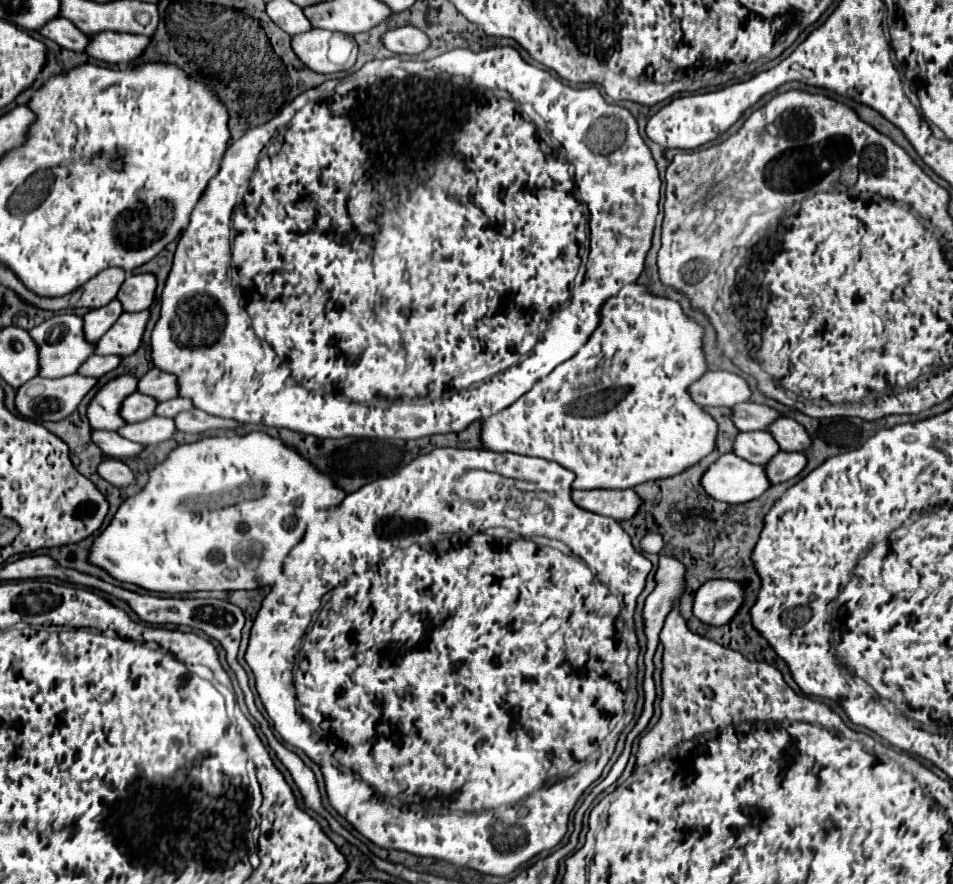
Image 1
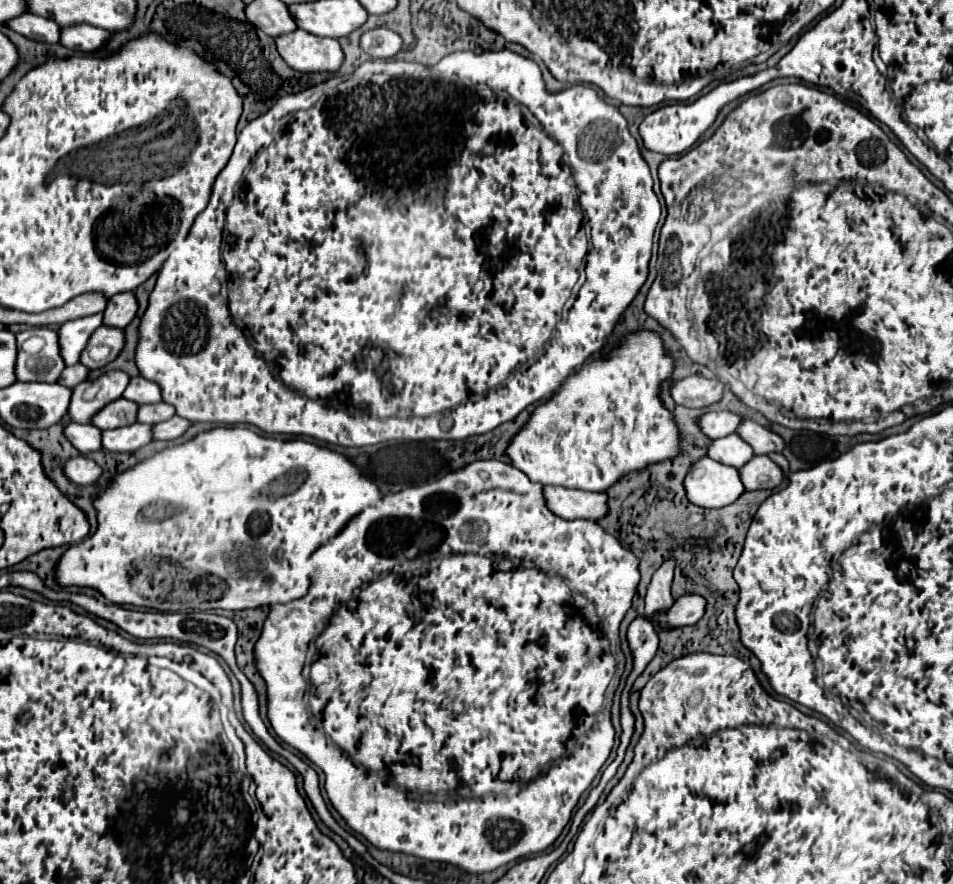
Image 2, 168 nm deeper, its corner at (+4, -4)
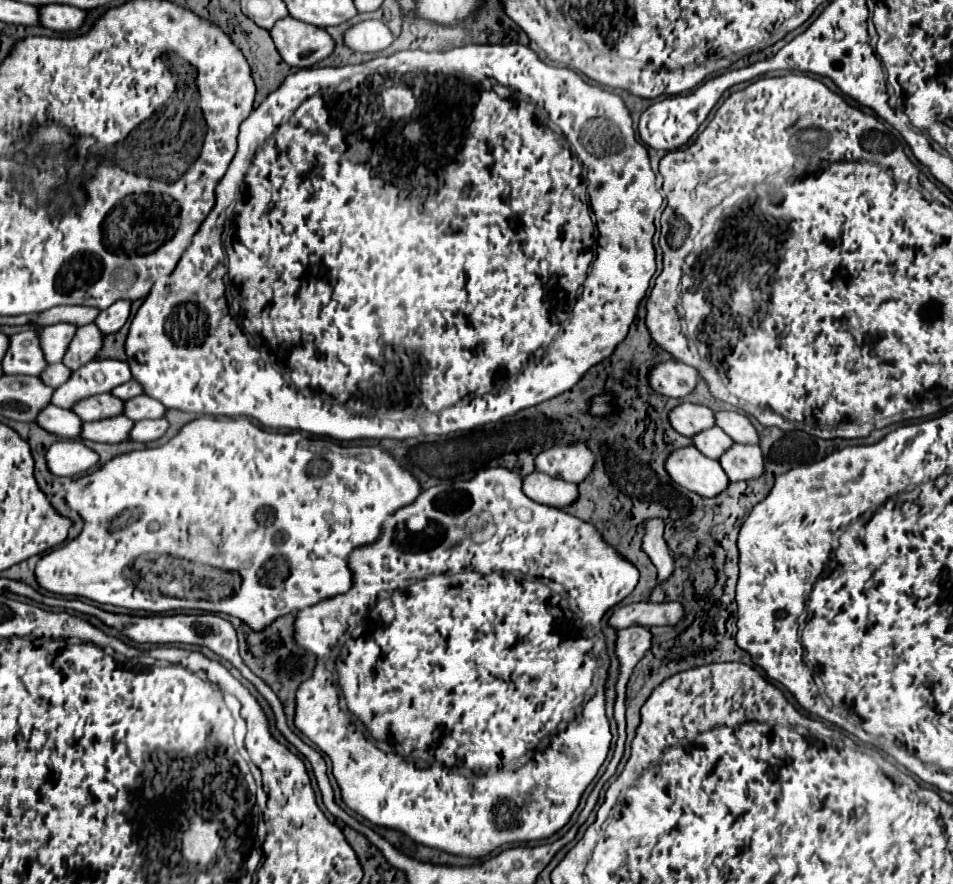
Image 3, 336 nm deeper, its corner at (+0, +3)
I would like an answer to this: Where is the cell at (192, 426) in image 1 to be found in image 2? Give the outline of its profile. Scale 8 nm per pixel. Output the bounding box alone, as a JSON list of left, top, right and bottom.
[154,415,192,441]

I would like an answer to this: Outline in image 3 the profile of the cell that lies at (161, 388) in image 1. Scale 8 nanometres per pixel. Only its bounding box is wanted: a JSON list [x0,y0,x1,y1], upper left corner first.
[110,380,142,400]

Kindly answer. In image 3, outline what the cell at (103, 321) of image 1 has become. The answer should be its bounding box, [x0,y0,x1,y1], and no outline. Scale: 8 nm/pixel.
[38,324,76,364]

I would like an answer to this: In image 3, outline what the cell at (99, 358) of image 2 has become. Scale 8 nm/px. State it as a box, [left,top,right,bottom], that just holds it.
[62,324,102,370]

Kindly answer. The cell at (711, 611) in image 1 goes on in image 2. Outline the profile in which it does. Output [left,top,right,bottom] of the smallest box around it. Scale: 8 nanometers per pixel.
[660,595,706,627]

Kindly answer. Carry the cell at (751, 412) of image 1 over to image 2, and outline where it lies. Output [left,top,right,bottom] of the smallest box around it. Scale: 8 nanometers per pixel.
[700,411,744,439]

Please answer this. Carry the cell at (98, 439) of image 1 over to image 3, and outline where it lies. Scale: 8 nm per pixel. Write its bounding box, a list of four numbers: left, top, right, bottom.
[36,404,82,440]

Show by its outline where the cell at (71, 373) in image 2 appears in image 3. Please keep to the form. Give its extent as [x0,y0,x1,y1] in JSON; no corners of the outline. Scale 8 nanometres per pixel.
[40,364,70,388]

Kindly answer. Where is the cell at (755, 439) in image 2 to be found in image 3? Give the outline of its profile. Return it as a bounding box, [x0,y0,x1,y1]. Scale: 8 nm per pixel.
[716,412,758,444]

